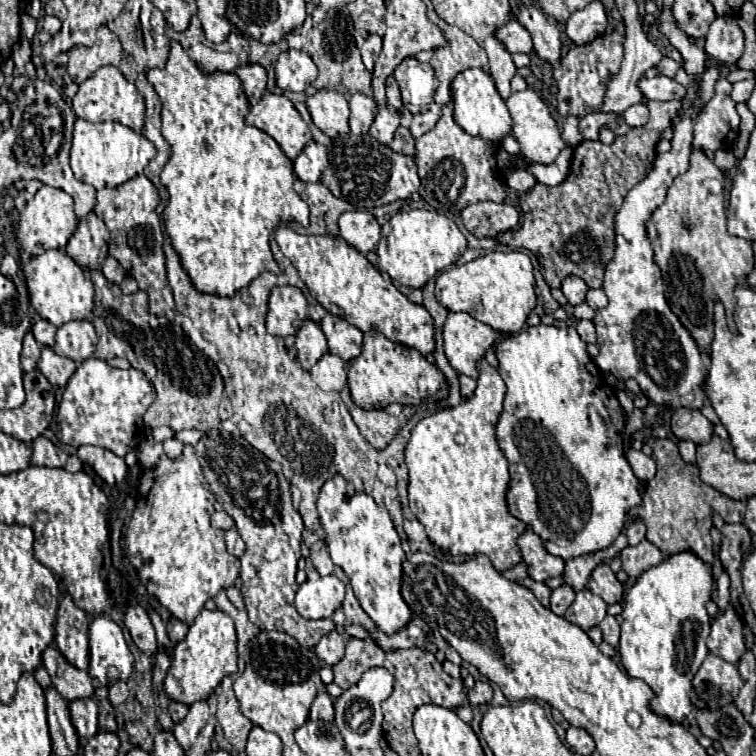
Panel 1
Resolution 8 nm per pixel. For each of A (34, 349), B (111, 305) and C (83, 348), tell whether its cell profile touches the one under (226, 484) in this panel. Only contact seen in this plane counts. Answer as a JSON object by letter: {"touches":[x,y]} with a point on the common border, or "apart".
{"A":"apart","B":{"touches":[210,429]},"C":"apart"}

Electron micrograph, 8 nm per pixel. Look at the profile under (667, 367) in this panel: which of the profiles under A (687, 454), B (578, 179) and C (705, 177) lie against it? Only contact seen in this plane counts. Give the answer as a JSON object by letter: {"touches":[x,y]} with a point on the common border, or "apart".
{"A":"apart","B":{"touches":[615,217]},"C":{"touches":[660,268]}}

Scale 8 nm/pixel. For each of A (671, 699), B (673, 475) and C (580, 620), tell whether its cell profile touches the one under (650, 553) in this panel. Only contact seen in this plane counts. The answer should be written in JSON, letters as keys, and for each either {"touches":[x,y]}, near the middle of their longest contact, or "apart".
{"A":{"touches":[649,567]},"B":{"touches":[656,546]},"C":"apart"}

